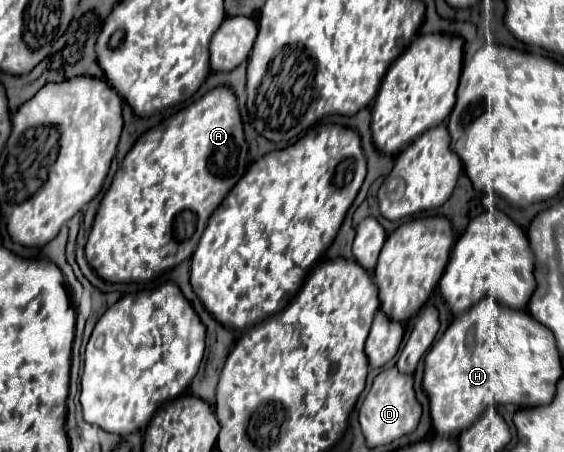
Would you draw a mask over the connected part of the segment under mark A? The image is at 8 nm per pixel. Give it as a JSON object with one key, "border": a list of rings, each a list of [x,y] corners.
{"border":[[[216,86],[210,92],[206,92],[198,102],[192,102],[190,106],[178,110],[174,116],[162,120],[158,126],[146,130],[136,144],[130,148],[130,152],[126,154],[126,158],[122,160],[106,196],[100,202],[100,208],[96,212],[92,230],[88,234],[88,242],[86,242],[86,260],[88,264],[98,272],[100,278],[108,280],[108,282],[146,282],[152,280],[154,276],[158,276],[164,270],[170,270],[174,266],[178,266],[182,260],[190,258],[190,254],[196,250],[196,244],[204,232],[204,226],[210,218],[210,214],[218,208],[218,204],[224,200],[224,196],[230,192],[230,188],[240,180],[240,176],[246,172],[246,164],[248,164],[248,144],[244,140],[244,130],[242,130],[242,118],[238,112],[238,100],[236,94],[230,90],[230,86]]]}

